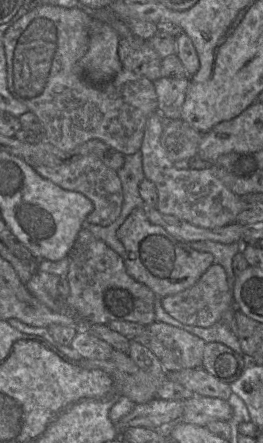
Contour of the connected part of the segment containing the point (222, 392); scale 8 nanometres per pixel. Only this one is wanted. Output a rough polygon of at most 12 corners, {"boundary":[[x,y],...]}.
{"boundary":[[202,367],[173,373],[194,395],[227,401],[229,384],[216,379]]}

